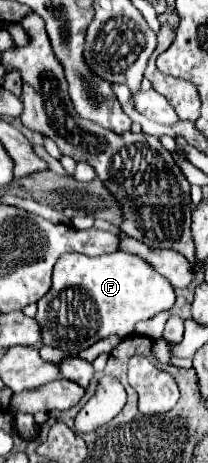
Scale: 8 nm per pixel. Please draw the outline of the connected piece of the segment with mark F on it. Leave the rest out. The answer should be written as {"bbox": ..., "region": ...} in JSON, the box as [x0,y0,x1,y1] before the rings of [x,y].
{"bbox":[36,250,176,354],"region":[[[118,250],[92,258],[68,252],[62,254],[54,266],[52,288],[38,300],[36,320],[42,326],[44,344],[78,354],[110,334],[120,338],[132,334],[136,322],[148,320],[162,310],[170,310],[174,302],[176,294],[170,282],[136,254]]]}

